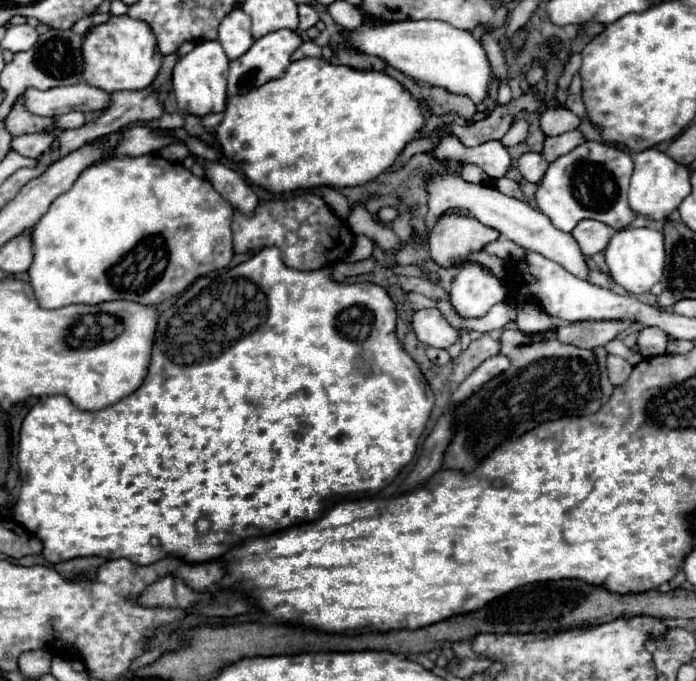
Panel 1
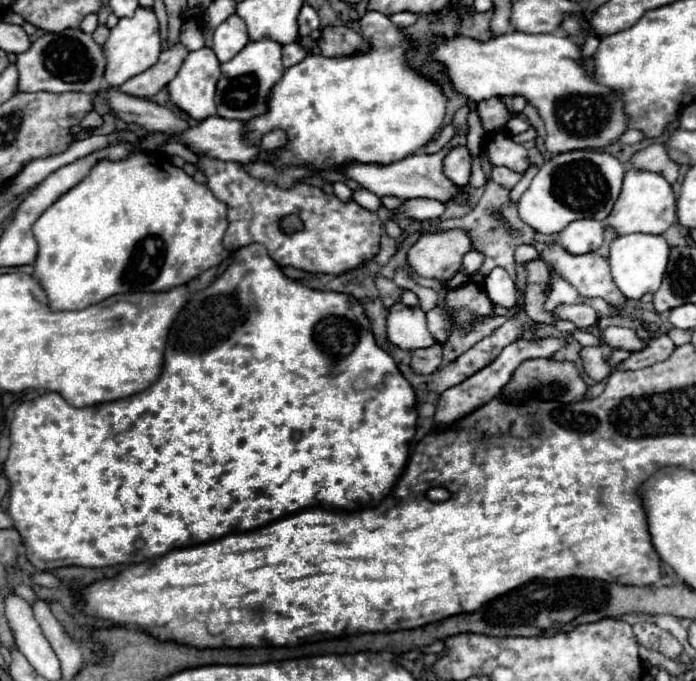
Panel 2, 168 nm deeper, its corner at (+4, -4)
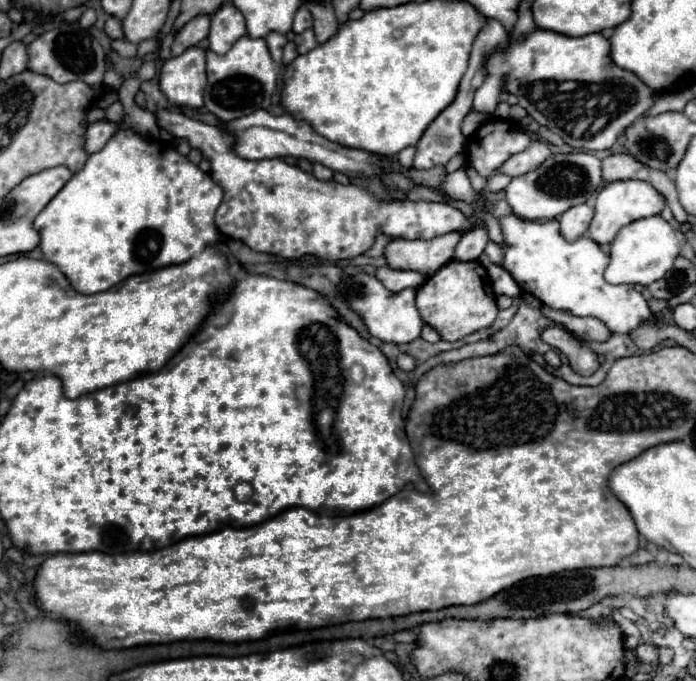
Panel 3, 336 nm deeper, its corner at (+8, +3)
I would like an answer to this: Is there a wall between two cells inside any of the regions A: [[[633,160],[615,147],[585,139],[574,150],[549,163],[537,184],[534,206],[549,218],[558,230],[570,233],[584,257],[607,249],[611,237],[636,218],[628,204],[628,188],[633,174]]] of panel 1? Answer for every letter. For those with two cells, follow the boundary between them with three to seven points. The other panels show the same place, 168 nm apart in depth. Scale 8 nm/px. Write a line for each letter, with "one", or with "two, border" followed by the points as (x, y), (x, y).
A: two, border (615, 231), (598, 219), (586, 218), (582, 219), (570, 232)

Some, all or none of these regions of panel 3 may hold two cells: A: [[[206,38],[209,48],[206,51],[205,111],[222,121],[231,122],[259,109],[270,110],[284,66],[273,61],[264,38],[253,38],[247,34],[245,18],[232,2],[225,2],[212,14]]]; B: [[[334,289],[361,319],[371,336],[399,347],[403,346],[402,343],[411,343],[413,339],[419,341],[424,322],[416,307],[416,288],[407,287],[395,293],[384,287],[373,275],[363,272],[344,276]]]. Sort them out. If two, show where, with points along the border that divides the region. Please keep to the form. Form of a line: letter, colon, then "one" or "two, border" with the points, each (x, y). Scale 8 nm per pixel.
A: two, border (246, 34), (243, 34), (223, 53), (219, 54), (210, 49), (208, 50)
B: one

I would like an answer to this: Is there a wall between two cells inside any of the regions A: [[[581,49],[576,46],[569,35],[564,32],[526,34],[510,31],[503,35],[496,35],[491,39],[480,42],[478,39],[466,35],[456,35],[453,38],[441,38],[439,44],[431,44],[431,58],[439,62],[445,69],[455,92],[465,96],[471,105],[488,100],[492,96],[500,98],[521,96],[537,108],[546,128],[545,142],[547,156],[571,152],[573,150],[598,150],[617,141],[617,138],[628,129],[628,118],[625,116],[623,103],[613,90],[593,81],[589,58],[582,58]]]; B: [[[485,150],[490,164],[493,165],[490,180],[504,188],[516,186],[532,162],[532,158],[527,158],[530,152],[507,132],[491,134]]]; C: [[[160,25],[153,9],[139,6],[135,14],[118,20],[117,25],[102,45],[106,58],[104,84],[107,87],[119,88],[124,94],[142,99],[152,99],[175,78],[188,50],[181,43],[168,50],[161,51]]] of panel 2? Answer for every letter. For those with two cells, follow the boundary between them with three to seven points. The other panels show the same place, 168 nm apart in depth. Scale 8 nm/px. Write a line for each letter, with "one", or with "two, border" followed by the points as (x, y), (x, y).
A: one
B: two, border (493, 165), (505, 165), (521, 175)
C: two, border (161, 51), (154, 64), (130, 77), (118, 87)

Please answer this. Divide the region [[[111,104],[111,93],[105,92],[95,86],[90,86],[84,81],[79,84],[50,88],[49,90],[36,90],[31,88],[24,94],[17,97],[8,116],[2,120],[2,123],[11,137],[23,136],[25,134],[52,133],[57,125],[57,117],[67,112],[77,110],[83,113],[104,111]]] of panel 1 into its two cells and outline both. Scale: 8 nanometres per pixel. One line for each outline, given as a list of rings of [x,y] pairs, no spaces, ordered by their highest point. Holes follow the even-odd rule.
[[[84,81],[44,91],[31,88],[22,95],[26,108],[43,117],[58,117],[73,110],[83,113],[95,110],[102,112],[111,104],[111,93],[90,86]]]
[[[23,95],[17,97],[11,111],[2,120],[2,123],[11,137],[35,133],[52,133],[58,128],[57,117],[43,117],[31,113],[26,108]]]

